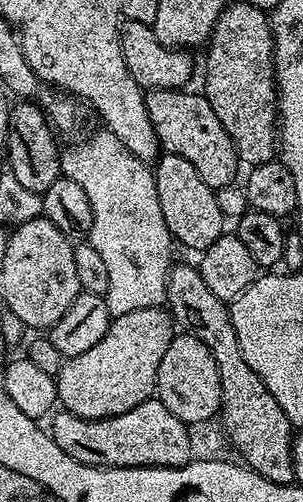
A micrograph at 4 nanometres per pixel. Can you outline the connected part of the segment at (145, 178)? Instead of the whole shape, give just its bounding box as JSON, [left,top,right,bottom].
[60,128,173,317]

